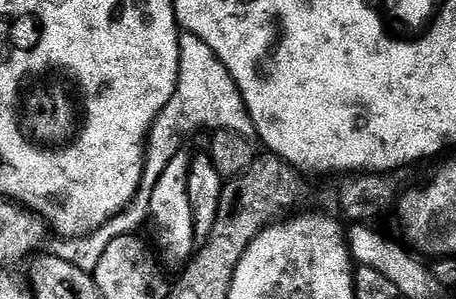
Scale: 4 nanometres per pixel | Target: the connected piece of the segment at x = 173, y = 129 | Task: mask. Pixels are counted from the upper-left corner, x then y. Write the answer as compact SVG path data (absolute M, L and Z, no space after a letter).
M183 33L179 37L180 44L180 64L178 65L178 87L168 100L168 104L160 112L160 116L150 129L148 139L148 149L146 152L146 169L142 172L142 186L138 190L138 195L130 201L130 205L122 210L115 217L112 217L93 233L81 239L58 239L54 238L50 244L47 243L47 253L60 256L62 260L75 264L81 271L93 273L99 266L100 257L104 254L105 248L112 240L120 236L138 234L141 226L147 225L150 217L150 201L152 200L153 189L156 188L160 176L168 168L169 162L179 157L178 149L182 146L182 141L189 134L194 134L198 129L212 128L211 130L227 131L231 134L254 134L254 122L250 114L245 110L245 102L242 94L238 91L238 86L234 83L233 76L226 71L226 65L221 58L212 57L212 51L204 40L200 40L194 34Z

